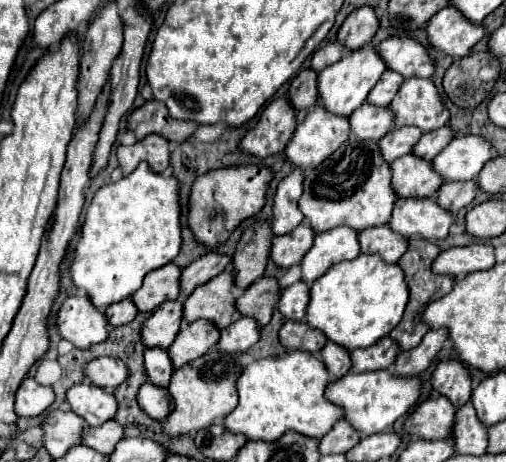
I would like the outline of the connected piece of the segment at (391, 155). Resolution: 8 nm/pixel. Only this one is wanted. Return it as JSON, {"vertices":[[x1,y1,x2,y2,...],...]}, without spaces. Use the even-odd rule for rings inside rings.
{"vertices":[[395,127,395,129,391,129,381,141,379,141,379,145,381,145,381,151,383,151,383,157,391,163,391,161,395,161,397,157,403,157,403,155,407,155,407,153,411,153,413,151,413,147,415,147,415,143,417,143,417,139,423,135,423,131,421,129,417,129,417,127]]}

